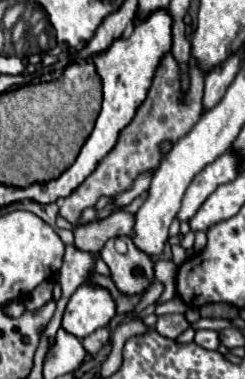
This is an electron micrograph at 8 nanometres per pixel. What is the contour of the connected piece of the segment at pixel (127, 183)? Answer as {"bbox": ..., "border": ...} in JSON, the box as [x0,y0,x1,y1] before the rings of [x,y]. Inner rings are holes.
{"bbox":[60,53,204,225],"border":[[[168,53],[160,67],[156,69],[152,87],[148,91],[146,101],[138,107],[134,119],[120,131],[120,137],[114,145],[114,149],[96,165],[96,169],[84,179],[82,185],[78,185],[66,199],[60,199],[60,215],[76,225],[82,211],[86,207],[96,205],[96,201],[100,197],[112,197],[120,191],[126,191],[132,187],[136,175],[148,171],[148,169],[156,169],[160,163],[160,149],[158,145],[162,141],[172,141],[176,143],[182,135],[186,135],[196,121],[202,115],[202,89],[204,89],[204,79],[202,75],[198,75],[198,71],[194,71],[194,63],[190,63],[190,91],[186,95],[186,101],[182,101],[182,91],[180,91],[180,73],[178,73],[178,63],[174,61],[174,57]]]}

